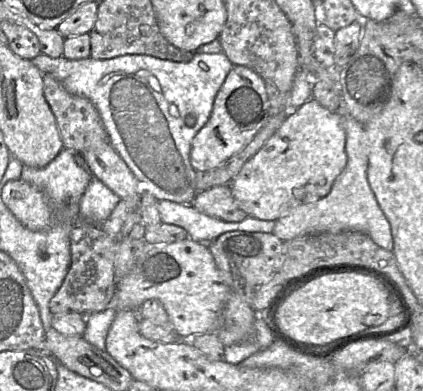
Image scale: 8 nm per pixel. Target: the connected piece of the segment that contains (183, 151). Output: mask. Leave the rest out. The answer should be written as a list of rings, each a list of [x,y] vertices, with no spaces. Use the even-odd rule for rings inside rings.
[[[194,52],[192,59],[184,63],[162,60],[150,55],[123,55],[105,60],[95,60],[91,57],[69,60],[63,56],[50,58],[44,54],[38,55],[31,62],[43,75],[57,80],[69,93],[87,98],[94,104],[111,146],[138,180],[141,195],[147,192],[158,202],[168,200],[192,204],[198,193],[198,173],[190,163],[192,142],[208,122],[215,97],[234,66],[224,52]]]

